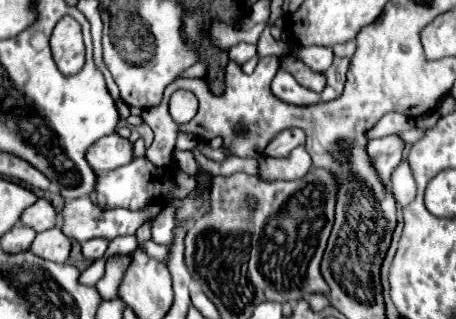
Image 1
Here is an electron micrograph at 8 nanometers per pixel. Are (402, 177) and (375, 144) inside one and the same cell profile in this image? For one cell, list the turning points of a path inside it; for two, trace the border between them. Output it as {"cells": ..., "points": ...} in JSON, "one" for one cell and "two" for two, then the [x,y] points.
{"cells":"two","points":[[390,182],[391,174],[394,172],[394,169],[396,169],[396,167],[400,165],[405,156]]}

